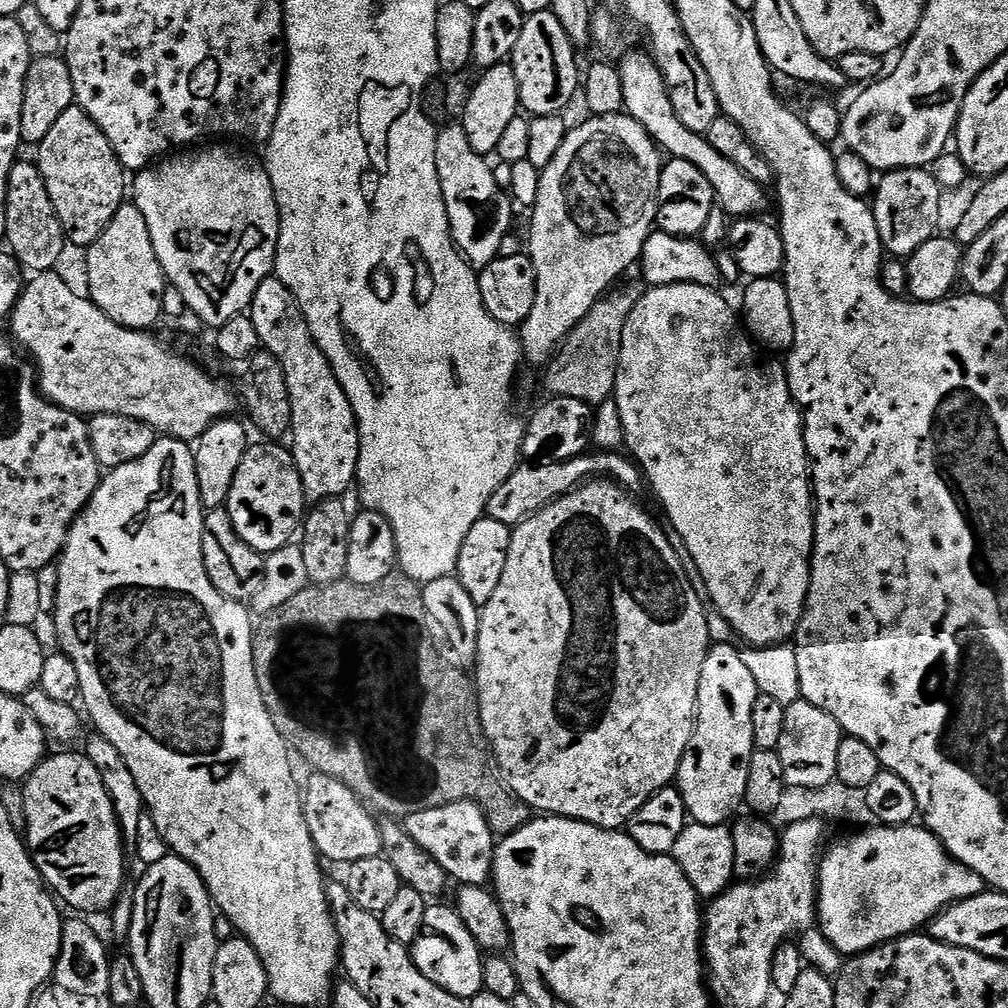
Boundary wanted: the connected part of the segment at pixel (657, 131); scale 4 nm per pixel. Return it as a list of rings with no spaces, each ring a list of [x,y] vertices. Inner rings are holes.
[[[647,51],[628,52],[618,60],[620,77],[622,78],[622,98],[624,112],[634,117],[638,123],[650,134],[650,138],[657,148],[663,150],[671,159],[685,160],[690,166],[698,166],[702,174],[706,174],[706,182],[716,195],[716,203],[732,218],[756,218],[760,212],[770,204],[770,196],[766,193],[765,185],[754,182],[754,178],[746,178],[738,166],[722,158],[714,146],[710,146],[707,135],[690,130],[690,126],[682,126],[674,106],[670,102],[668,87],[664,85],[662,74],[658,66],[652,61]]]

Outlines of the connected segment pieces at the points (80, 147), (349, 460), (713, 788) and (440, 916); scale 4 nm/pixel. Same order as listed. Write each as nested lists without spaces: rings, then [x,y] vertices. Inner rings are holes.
[[[73,106],[54,122],[50,134],[38,145],[40,160],[38,167],[46,182],[46,190],[50,194],[50,202],[54,202],[54,210],[64,227],[64,235],[69,245],[77,244],[80,250],[87,249],[110,226],[114,214],[118,214],[121,204],[126,200],[126,169],[118,162],[106,134],[98,130],[95,122],[88,117],[79,106]]]
[[[276,275],[268,276],[262,282],[262,286],[258,286],[252,299],[250,315],[254,322],[254,330],[258,330],[261,349],[274,354],[274,358],[282,362],[282,371],[286,373],[286,390],[290,390],[290,410],[292,411],[290,451],[298,474],[302,478],[305,501],[315,506],[324,500],[347,497],[347,492],[353,491],[356,482],[360,453],[360,427],[354,410],[350,406],[350,398],[346,398],[346,390],[342,390],[342,382],[338,382],[326,354],[322,354],[318,342],[314,342],[310,334],[310,326],[294,294],[290,294],[290,290]]]
[[[732,642],[712,644],[706,662],[702,662],[696,729],[680,763],[678,789],[687,815],[706,827],[727,825],[737,815],[736,807],[743,805],[746,794],[746,778],[750,778],[750,758],[757,751],[752,725],[758,695],[756,683],[750,666],[746,666],[743,651],[734,645]]]
[[[444,902],[429,903],[424,919],[424,931],[410,945],[412,961],[434,986],[442,986],[450,994],[471,1001],[479,992],[485,991],[484,970],[485,957],[480,951],[478,942],[466,930],[466,922],[456,912],[455,907],[444,905]]]

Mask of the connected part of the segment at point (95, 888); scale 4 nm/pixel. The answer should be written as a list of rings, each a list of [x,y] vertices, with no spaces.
[[[60,750],[57,756],[45,758],[22,787],[26,798],[26,843],[44,883],[76,911],[73,913],[107,913],[126,888],[126,849],[110,794],[106,794],[94,762],[83,751]]]

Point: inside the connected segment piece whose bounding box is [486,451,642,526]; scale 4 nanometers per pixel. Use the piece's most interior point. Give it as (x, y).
(533, 486)

